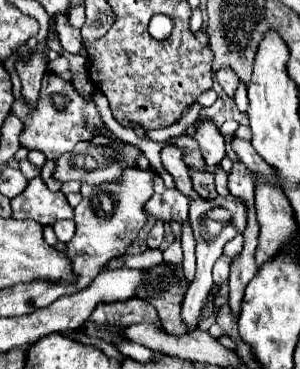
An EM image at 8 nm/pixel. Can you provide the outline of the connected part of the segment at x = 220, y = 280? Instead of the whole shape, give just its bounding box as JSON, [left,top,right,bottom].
[213,256,231,288]

